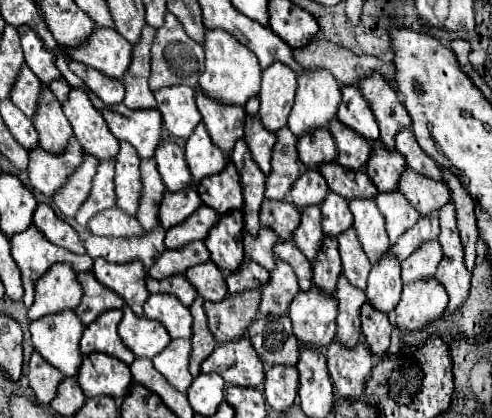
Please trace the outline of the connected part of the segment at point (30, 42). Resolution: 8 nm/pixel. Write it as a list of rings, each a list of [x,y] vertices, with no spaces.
[[[24,25],[18,29],[18,33],[20,33],[20,43],[22,43],[26,65],[36,73],[36,77],[46,87],[50,87],[50,91],[58,97],[58,101],[64,101],[68,97],[70,85],[66,83],[66,79],[60,75],[56,67],[54,51],[48,51],[42,39],[30,27]]]

